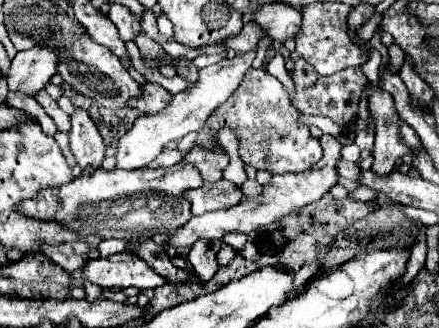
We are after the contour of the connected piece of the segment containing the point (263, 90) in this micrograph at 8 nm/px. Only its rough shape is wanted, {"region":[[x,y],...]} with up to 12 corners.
{"region":[[251,67],[208,118],[256,170],[310,170],[320,140],[286,88]]}

